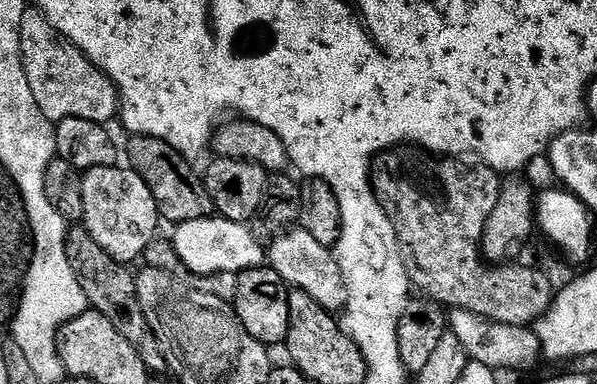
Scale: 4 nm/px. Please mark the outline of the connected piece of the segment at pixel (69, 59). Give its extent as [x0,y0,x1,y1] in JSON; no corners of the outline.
[23,18,119,124]

